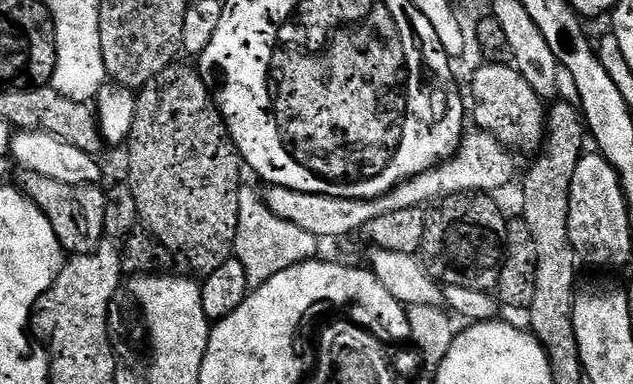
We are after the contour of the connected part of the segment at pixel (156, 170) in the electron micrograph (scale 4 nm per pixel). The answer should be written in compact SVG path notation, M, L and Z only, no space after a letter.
M181 65L168 66L163 72L159 72L159 76L155 76L148 84L141 87L136 95L135 120L127 139L127 147L129 146L129 178L127 178L127 185L133 189L135 204L137 205L137 216L143 223L144 229L167 247L169 253L173 256L174 263L178 267L181 265L185 269L182 271L186 275L204 276L215 272L215 268L219 268L219 264L223 264L228 258L234 257L233 245L237 239L237 225L239 224L239 196L243 189L243 183L241 183L243 163L241 155L237 152L236 144L231 140L225 118L221 115L221 107L215 101L214 91L209 91L208 84L201 79L202 71L200 69L197 69L198 71L192 70L189 66Z

